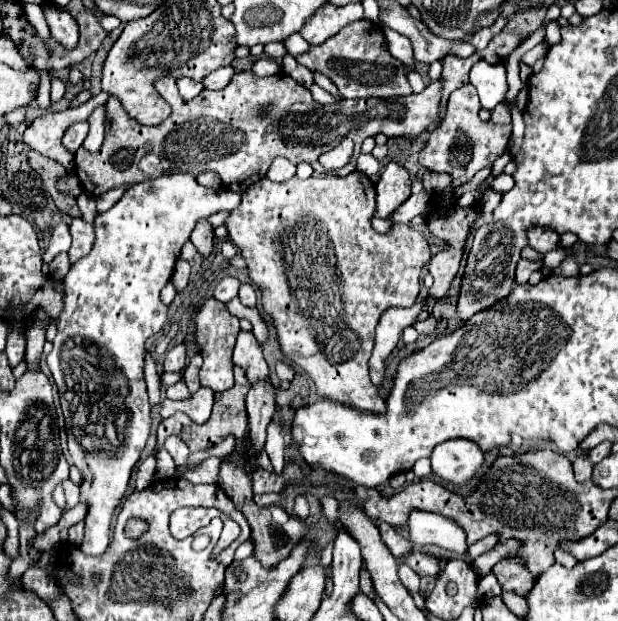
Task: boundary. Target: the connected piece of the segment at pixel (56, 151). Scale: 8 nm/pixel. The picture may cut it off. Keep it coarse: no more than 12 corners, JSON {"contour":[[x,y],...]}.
{"contour":[[100,92],[78,108],[46,112],[22,134],[36,152],[74,168],[62,146],[66,128],[110,98]]}

